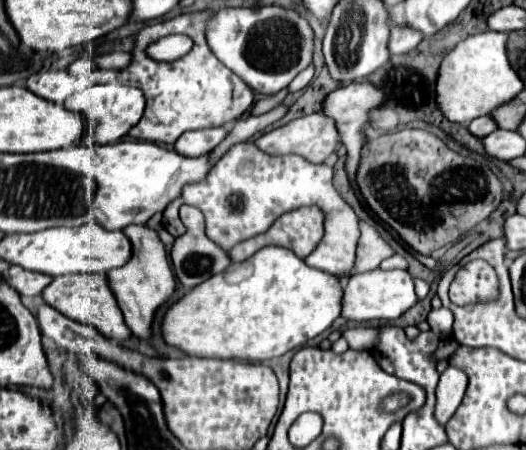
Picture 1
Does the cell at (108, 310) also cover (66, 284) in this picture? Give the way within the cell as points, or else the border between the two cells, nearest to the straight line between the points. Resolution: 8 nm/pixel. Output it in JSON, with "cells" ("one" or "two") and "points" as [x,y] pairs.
{"cells":"one","points":[[109,303]]}

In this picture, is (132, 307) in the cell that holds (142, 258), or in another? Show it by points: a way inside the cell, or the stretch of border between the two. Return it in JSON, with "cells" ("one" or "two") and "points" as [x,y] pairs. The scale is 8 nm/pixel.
{"cells":"one","points":[[125,296]]}

